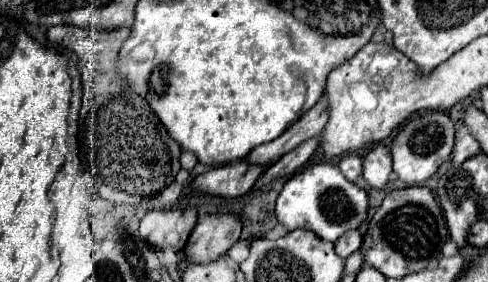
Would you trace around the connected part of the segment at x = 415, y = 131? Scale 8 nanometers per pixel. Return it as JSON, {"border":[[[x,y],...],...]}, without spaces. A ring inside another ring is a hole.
{"border":[[[424,112],[406,120],[392,140],[392,160],[396,176],[408,186],[428,180],[440,164],[444,164],[454,148],[454,122],[440,112]]]}

